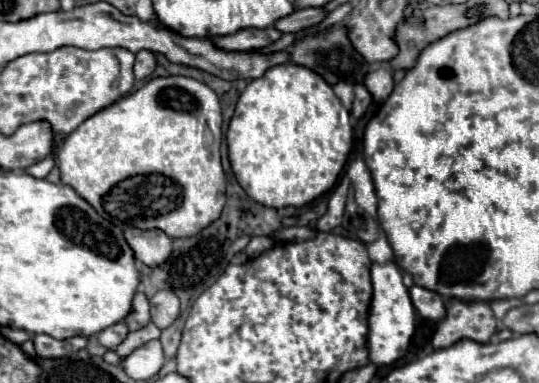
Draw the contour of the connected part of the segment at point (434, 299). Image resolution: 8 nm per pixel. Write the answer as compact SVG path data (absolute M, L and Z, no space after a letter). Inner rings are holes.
M411 286L409 288L409 296L411 296L411 302L413 302L415 310L425 320L439 322L445 316L445 306L443 306L443 300L441 300L439 294L435 294L431 290L425 290L421 286Z

